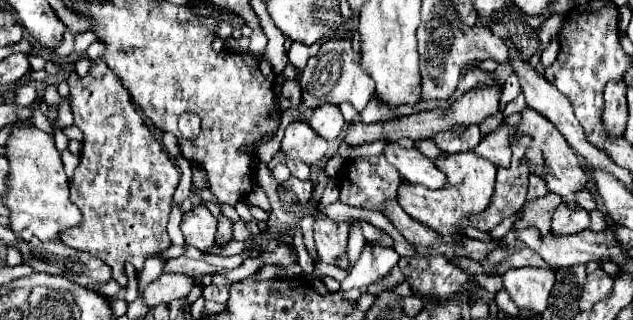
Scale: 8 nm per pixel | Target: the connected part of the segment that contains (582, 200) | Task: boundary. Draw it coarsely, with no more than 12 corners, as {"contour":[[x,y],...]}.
{"contour":[[587,189],[577,192],[574,199],[588,212],[596,209],[596,202]]}

